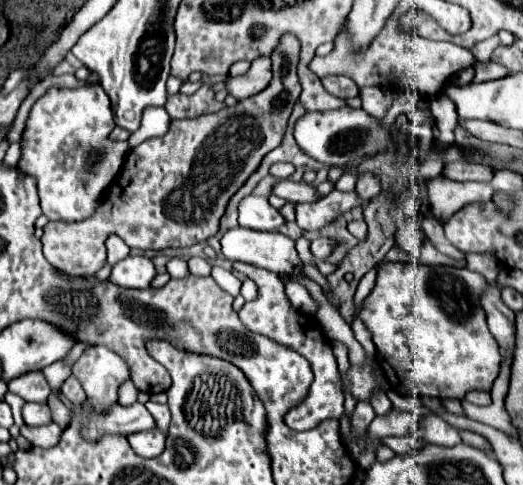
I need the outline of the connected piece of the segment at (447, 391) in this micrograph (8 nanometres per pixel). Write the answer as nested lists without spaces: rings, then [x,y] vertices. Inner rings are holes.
[[[417,262],[377,264],[375,288],[365,298],[359,318],[373,334],[377,346],[375,360],[395,392],[431,398],[463,398],[469,390],[491,390],[499,376],[501,356],[499,346],[487,328],[485,310],[481,308],[481,296],[487,286],[489,282],[469,268],[425,266]]]

